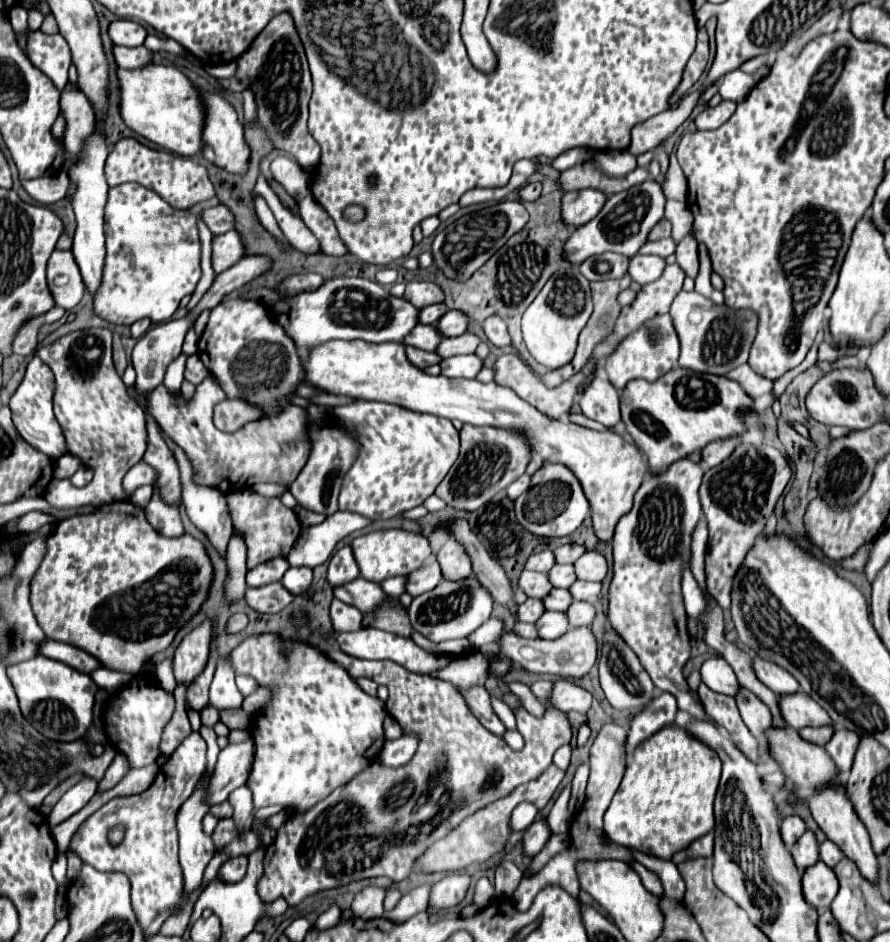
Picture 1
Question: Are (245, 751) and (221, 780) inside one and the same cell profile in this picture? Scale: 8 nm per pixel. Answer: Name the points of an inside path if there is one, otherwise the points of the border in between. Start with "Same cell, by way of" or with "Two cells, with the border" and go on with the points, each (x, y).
Same cell, by way of (234, 755)

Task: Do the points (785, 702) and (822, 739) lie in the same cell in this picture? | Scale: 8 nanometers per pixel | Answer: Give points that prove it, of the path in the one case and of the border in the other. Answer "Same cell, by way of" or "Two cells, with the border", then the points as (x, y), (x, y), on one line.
Two cells, with the border (797, 730), (803, 729), (804, 727), (824, 728), (825, 726), (830, 726), (831, 728), (835, 728)

